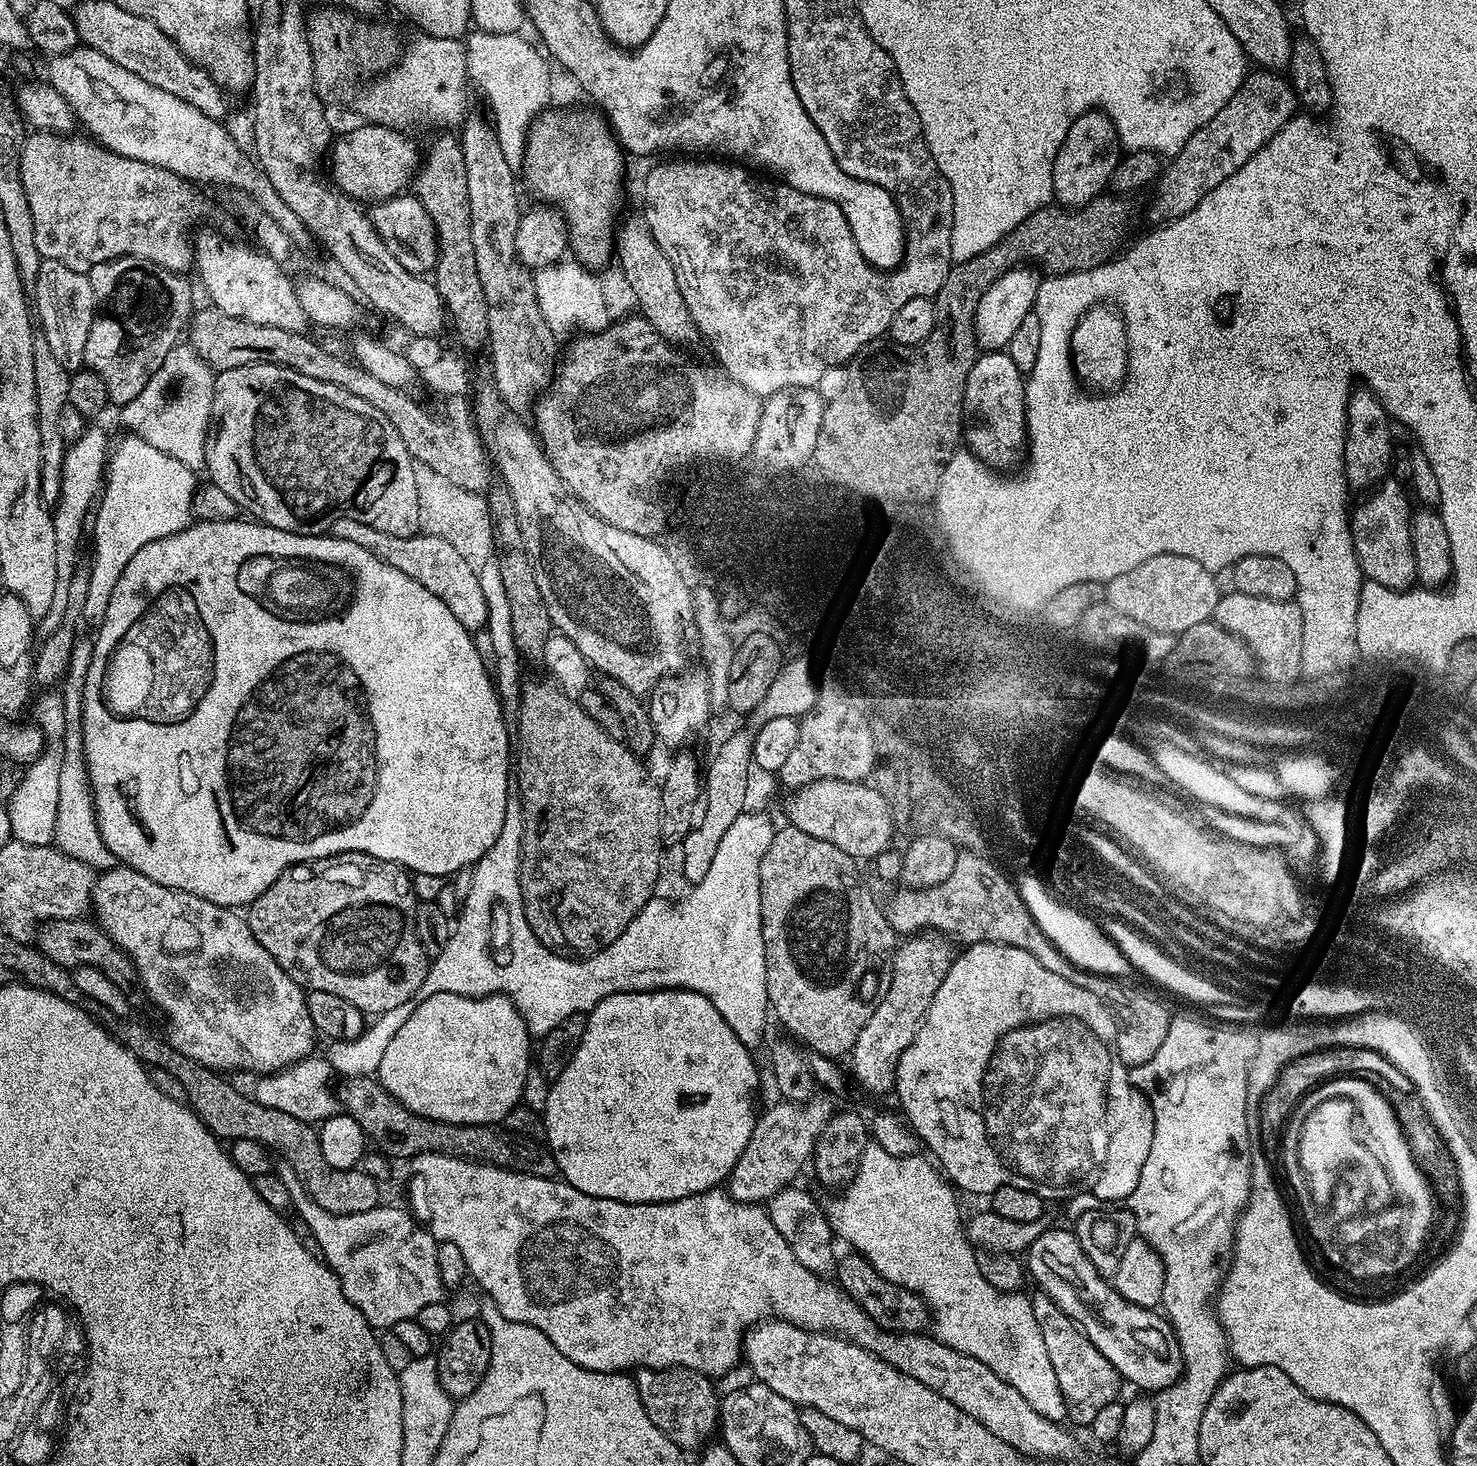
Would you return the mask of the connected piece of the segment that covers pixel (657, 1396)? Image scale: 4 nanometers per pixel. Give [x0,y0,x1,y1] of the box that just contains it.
[634,1368,720,1449]

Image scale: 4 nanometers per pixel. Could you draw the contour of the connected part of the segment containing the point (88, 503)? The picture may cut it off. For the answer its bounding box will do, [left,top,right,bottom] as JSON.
[40,426,108,630]

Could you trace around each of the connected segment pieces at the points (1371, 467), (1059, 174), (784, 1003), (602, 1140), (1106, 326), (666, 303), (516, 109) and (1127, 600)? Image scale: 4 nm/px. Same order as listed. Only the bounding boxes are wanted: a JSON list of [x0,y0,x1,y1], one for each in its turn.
[[1344,386,1394,489],[1052,110,1122,208],[760,826,898,1058],[542,988,760,1204],[1066,297,1133,400],[614,215,698,346],[464,30,552,170],[1106,554,1222,634]]

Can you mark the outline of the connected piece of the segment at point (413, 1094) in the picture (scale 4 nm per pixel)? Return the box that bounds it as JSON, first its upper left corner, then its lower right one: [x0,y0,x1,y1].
[378,994,533,1124]

